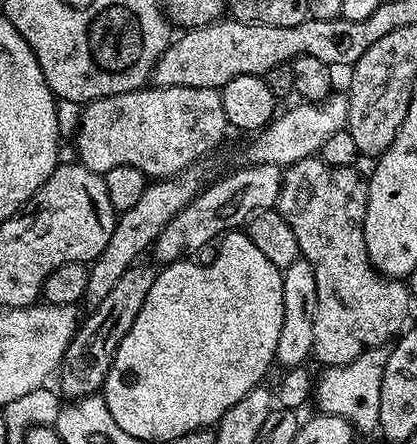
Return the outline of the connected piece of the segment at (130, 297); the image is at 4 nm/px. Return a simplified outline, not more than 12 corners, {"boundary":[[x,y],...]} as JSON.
{"boundary":[[128,266],[61,358],[66,399],[104,387],[158,271]]}

